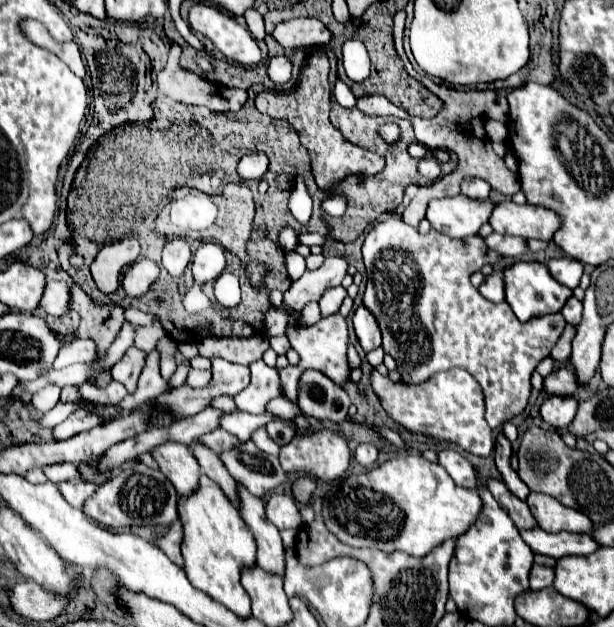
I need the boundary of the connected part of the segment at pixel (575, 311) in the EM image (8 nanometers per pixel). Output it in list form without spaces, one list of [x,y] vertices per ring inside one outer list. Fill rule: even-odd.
[[[572,295],[572,297],[566,301],[566,305],[562,307],[562,315],[564,315],[564,319],[566,319],[568,323],[578,325],[578,323],[580,323],[580,317],[582,317],[582,303]]]

